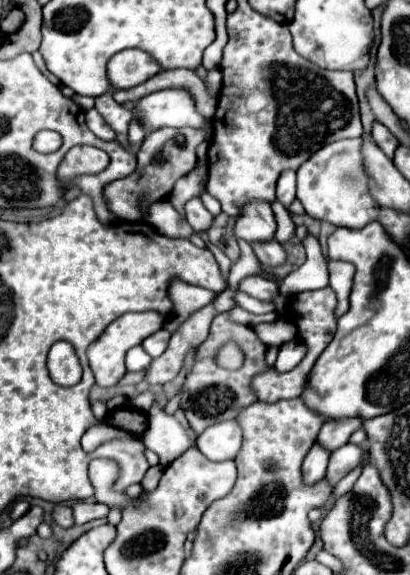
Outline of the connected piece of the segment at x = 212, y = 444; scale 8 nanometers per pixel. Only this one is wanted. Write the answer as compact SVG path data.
M237 419L217 423L197 437L197 449L211 461L235 459L241 449L241 433Z

